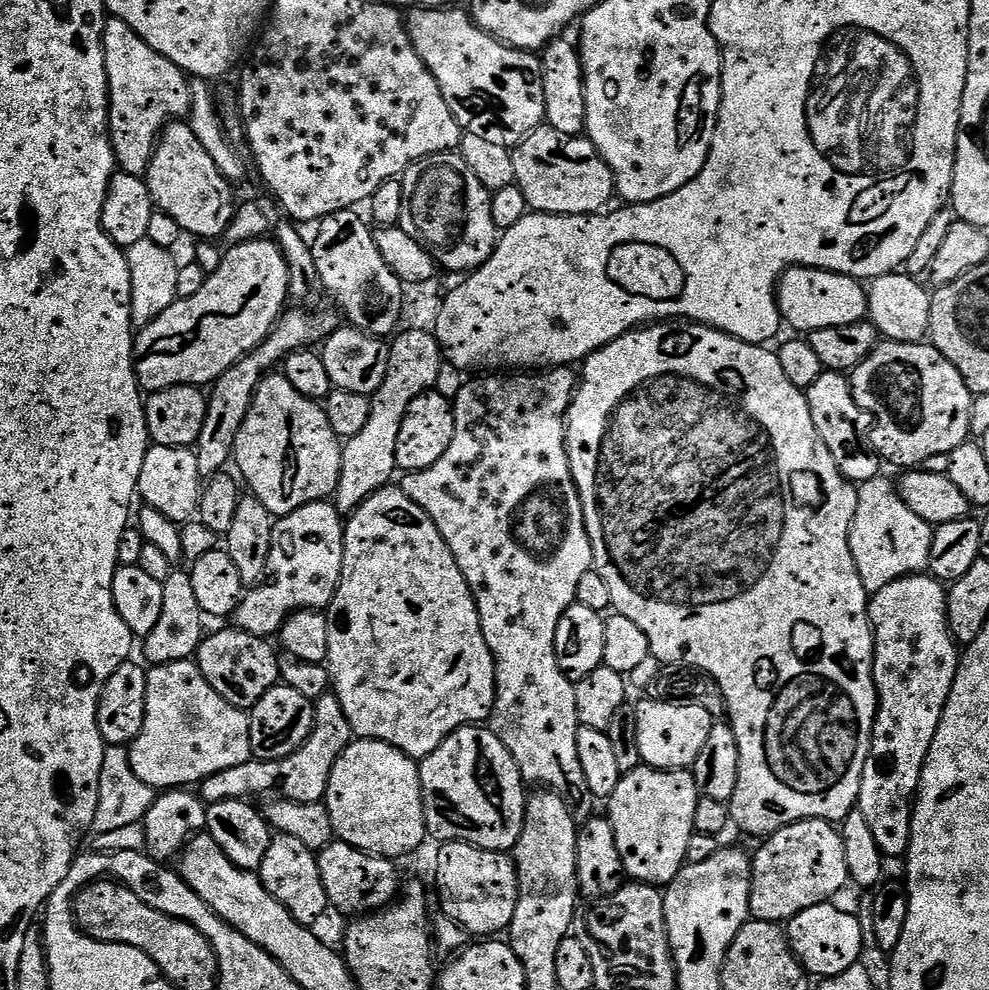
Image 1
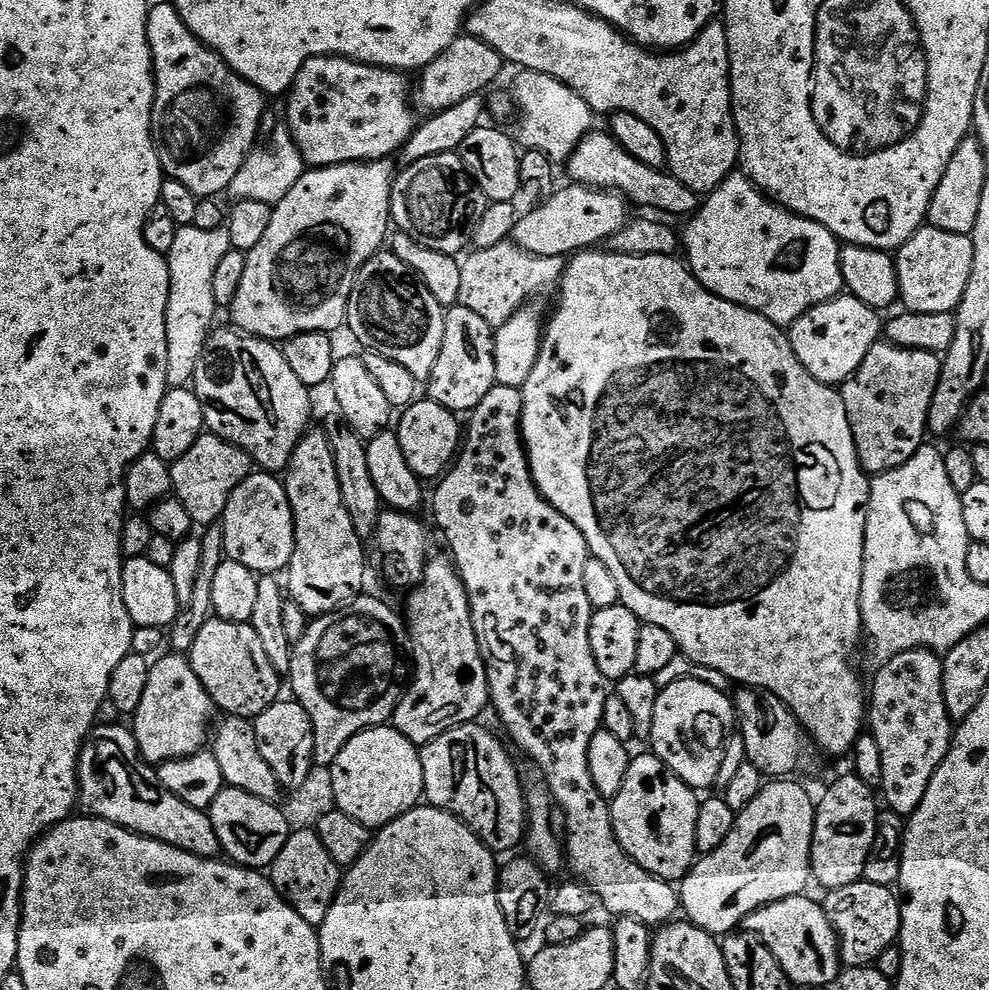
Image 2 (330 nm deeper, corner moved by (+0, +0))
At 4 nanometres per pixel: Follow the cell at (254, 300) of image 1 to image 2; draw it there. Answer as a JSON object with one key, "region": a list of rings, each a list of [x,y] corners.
{"region":[[[385,158],[305,171],[280,204],[272,208],[270,226],[266,226],[262,242],[246,253],[246,270],[242,270],[242,280],[238,282],[230,305],[231,323],[239,331],[264,340],[283,342],[303,332],[332,334],[335,328],[345,327],[350,290],[358,270],[385,247],[390,236],[392,163],[391,159]]]}

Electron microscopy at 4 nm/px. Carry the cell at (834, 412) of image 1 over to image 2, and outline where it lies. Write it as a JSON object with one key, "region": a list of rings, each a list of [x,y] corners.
{"region":[[[877,342],[870,350],[870,354],[866,354],[866,358],[862,362],[862,366],[855,372],[855,374],[848,380],[844,381],[842,385],[842,395],[844,398],[844,405],[846,406],[846,414],[850,422],[850,430],[854,434],[854,442],[856,443],[856,453],[860,459],[860,467],[869,474],[879,474],[881,472],[889,472],[898,466],[902,466],[906,462],[910,462],[910,458],[914,458],[914,454],[925,447],[926,433],[928,432],[928,411],[932,405],[934,398],[934,390],[940,381],[940,369],[942,367],[942,360],[935,352],[927,352],[926,350],[912,350],[910,348],[900,348],[896,344],[889,344],[887,342]]]}

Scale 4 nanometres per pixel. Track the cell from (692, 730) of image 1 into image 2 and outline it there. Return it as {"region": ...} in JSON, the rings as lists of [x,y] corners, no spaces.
{"region":[[[693,678],[682,679],[660,689],[660,697],[658,702],[654,702],[654,722],[652,723],[652,735],[650,743],[652,743],[651,751],[671,770],[682,783],[687,784],[693,790],[701,790],[700,788],[712,788],[718,778],[718,770],[722,770],[722,758],[724,757],[724,743],[727,742],[730,733],[733,731],[734,725],[737,723],[736,710],[733,701],[729,699],[723,692],[719,692],[714,686],[708,686],[706,682],[698,681]]]}

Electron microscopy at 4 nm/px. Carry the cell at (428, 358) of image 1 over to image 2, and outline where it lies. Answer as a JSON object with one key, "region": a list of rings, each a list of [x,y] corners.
{"region":[[[453,306],[444,313],[444,337],[438,362],[434,362],[432,375],[426,381],[427,399],[455,410],[460,414],[471,413],[473,408],[496,387],[494,370],[494,328],[479,314],[461,306]]]}

